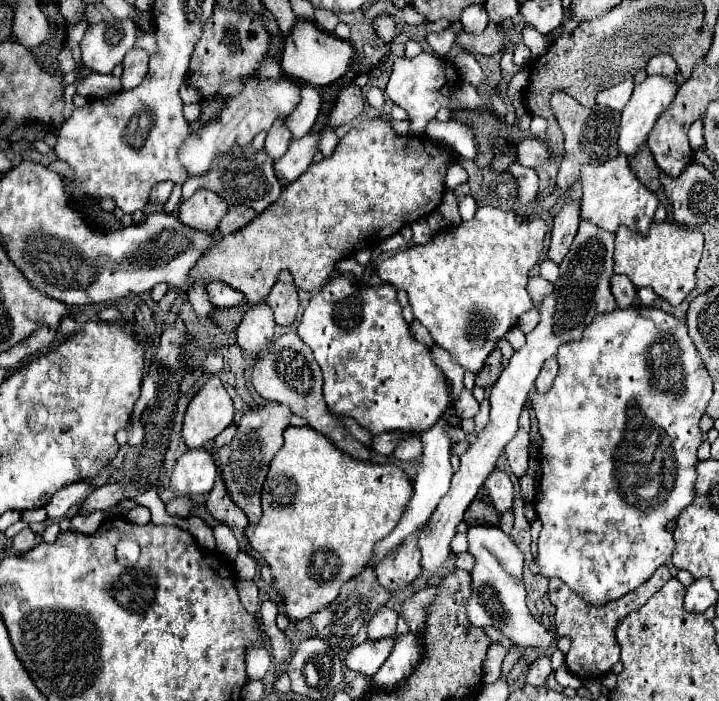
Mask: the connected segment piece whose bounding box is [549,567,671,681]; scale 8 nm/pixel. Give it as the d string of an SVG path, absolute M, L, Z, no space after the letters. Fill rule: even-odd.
M659 567L649 581L645 581L641 587L629 591L617 601L609 601L601 607L591 605L583 601L575 591L571 591L561 579L551 579L549 583L549 599L555 605L555 631L559 637L569 637L571 639L571 649L565 655L565 665L569 671L573 671L579 679L589 681L589 679L601 679L599 675L611 671L611 667L619 661L619 643L615 639L615 625L619 619L627 617L631 611L637 611L647 603L647 599L657 593L665 581L671 577L671 571L667 567Z

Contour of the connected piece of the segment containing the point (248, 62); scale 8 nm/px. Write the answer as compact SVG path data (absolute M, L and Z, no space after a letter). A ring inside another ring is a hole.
M215 7L213 17L205 23L201 39L195 43L195 51L189 61L187 83L195 87L203 99L213 101L219 87L233 79L253 77L257 65L265 59L269 49L269 33L263 29L263 17L257 13L239 13L225 7Z

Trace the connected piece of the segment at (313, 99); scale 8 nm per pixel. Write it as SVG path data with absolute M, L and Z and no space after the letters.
M303 85L299 105L285 119L285 125L293 137L303 137L309 133L309 129L313 127L317 119L319 105L321 105L321 99L319 99L317 89L311 85Z

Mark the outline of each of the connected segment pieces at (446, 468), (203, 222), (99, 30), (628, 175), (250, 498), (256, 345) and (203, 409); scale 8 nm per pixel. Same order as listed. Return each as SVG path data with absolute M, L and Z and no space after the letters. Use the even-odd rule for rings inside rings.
M439 419L429 431L421 433L421 439L423 439L425 447L423 447L423 457L421 457L421 465L417 469L417 475L411 479L411 483L413 483L413 499L409 501L409 505L407 505L399 525L393 529L393 533L389 533L385 539L377 541L373 557L367 563L369 567L375 567L381 559L391 555L411 533L419 531L427 523L429 515L435 511L439 499L449 491L453 469L451 469L451 463L449 463L449 459L451 459L451 451L449 451L451 449L451 441L449 441L449 435L447 435L447 423L443 419Z
M199 189L179 207L181 223L209 235L215 235L225 213L227 213L227 203L209 189Z
M131 19L101 21L89 25L81 47L81 61L93 73L111 73L111 69L123 61L125 53L133 49L137 37L137 25Z
M621 155L615 159L609 159L603 165L585 165L581 169L579 181L583 187L581 219L587 219L593 225L597 225L609 233L615 233L619 225L625 225L641 235L645 235L649 231L653 213L659 205L659 199L655 193L651 193L647 187L643 187L637 181L633 171L629 169L629 163L625 163L625 159L621 159Z
M265 403L257 409L247 411L237 427L237 435L233 441L221 449L217 449L213 443L207 443L205 449L211 451L213 459L221 467L221 475L227 487L227 493L231 495L233 503L243 509L251 525L257 525L261 519L261 487L265 481L265 475L269 471L269 463L283 445L283 431L285 425L289 425L289 407L279 403Z
M259 303L253 305L243 315L241 325L237 327L237 345L251 355L259 355L263 349L271 345L273 333L275 333L273 311L269 311L269 305Z
M211 375L209 381L201 387L201 391L191 399L187 411L185 411L185 419L183 419L183 439L185 445L189 449L197 449L203 447L207 441L213 441L217 433L221 433L225 427L229 427L229 423L233 423L233 401L227 393L227 389L223 387L221 379L217 375Z

